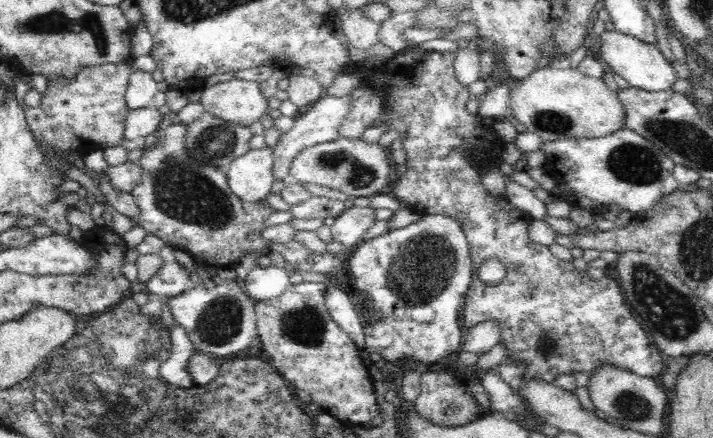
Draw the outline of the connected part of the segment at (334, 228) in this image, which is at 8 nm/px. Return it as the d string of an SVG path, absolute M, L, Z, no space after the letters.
M351 204L335 218L330 227L333 240L346 248L356 247L362 240L362 235L374 222L374 209L358 207Z

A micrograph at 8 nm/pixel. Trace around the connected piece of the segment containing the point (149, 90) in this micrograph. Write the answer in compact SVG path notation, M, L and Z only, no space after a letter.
M138 68L132 71L125 92L128 109L134 111L151 106L152 98L158 92L157 83L152 78L152 72L144 72Z

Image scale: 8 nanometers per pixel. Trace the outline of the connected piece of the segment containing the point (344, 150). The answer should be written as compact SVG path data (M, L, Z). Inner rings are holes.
M340 136L334 142L324 142L302 149L292 161L289 173L295 182L302 185L320 184L345 192L350 199L358 196L374 197L390 184L390 170L393 166L389 158L389 149L377 142L367 143L359 139L348 139Z

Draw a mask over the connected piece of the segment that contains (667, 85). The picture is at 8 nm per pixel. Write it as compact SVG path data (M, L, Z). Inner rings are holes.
M605 30L600 34L600 40L597 41L600 44L600 52L598 52L600 58L598 60L606 62L612 71L622 76L630 86L648 92L660 92L672 88L677 78L676 72L656 46L642 42L629 34L620 34L615 30Z

